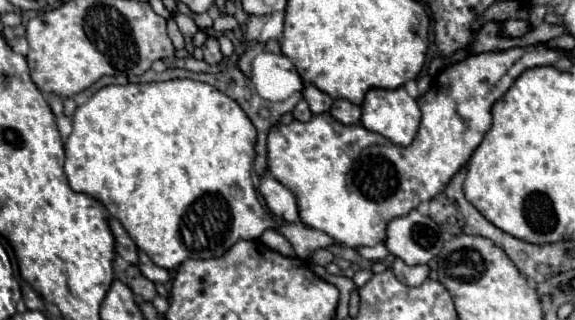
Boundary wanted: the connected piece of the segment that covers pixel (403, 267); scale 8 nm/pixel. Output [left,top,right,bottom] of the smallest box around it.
[393,258,429,286]

